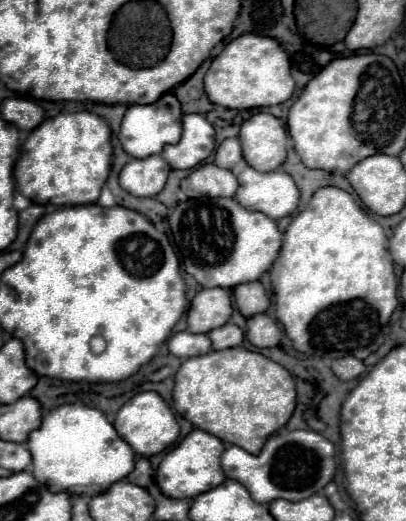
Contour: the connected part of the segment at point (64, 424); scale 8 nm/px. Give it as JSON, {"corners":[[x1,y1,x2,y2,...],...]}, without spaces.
{"corners":[[83,401,51,409,43,417,39,429,29,433,27,447,33,457,35,479,55,493,71,491,73,487,95,487,97,491,105,491,113,483,125,479,135,465,133,449,117,435,105,413,87,407]]}

